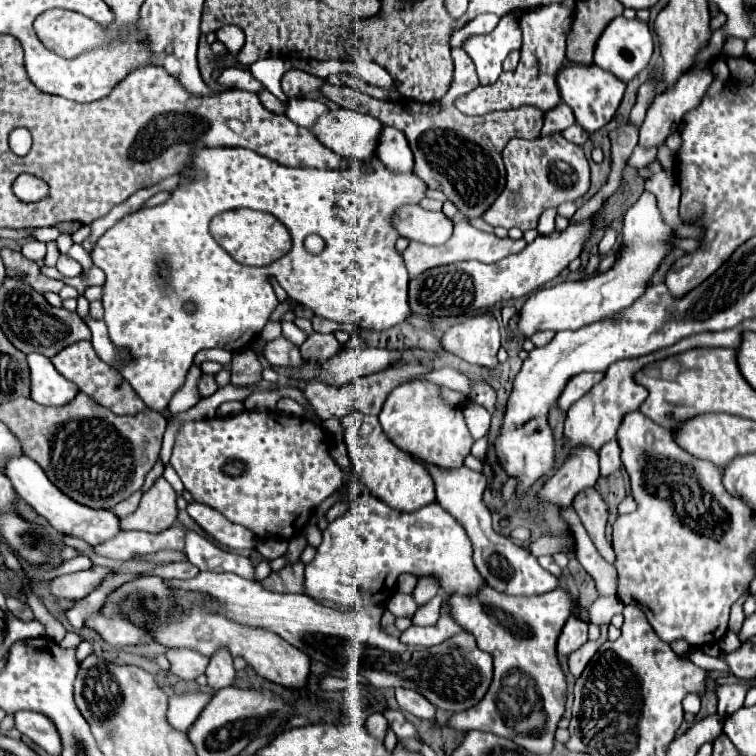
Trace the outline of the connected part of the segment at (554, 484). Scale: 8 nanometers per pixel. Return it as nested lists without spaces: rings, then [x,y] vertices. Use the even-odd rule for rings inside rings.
[[[576,450],[542,486],[540,500],[556,506],[572,506],[572,500],[584,488],[598,480],[598,454],[592,450]]]

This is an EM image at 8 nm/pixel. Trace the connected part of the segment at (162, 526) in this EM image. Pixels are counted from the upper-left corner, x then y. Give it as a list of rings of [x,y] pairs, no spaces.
[[[160,478],[142,496],[138,510],[132,516],[120,520],[120,530],[142,530],[158,534],[174,526],[176,516],[176,492],[172,492],[172,486],[164,478]]]

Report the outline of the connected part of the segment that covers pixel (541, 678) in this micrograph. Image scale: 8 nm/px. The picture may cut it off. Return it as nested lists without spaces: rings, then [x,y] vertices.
[[[484,584],[484,588],[476,592],[476,596],[450,594],[446,596],[446,600],[452,620],[476,638],[480,650],[486,650],[494,658],[494,680],[484,700],[480,700],[480,704],[476,704],[474,708],[452,714],[450,726],[456,730],[492,732],[496,736],[514,740],[518,746],[534,754],[548,754],[552,750],[556,724],[562,718],[566,706],[566,678],[556,656],[556,636],[560,634],[564,620],[572,616],[574,602],[568,598],[566,592],[558,588],[536,596],[508,596],[496,592],[488,584]]]

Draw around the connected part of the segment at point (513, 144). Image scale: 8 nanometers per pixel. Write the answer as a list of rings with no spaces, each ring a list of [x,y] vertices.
[[[562,134],[542,136],[538,140],[514,138],[504,148],[502,156],[508,172],[508,182],[494,204],[482,214],[490,226],[502,226],[506,230],[536,228],[540,214],[546,208],[560,206],[562,202],[576,202],[590,188],[590,168],[582,146],[564,140]]]

